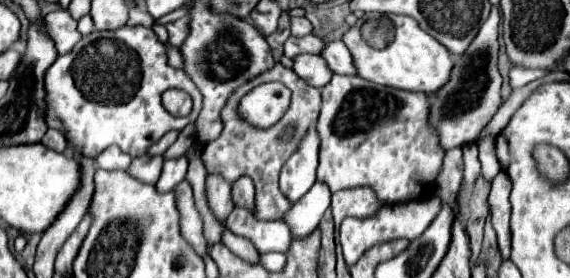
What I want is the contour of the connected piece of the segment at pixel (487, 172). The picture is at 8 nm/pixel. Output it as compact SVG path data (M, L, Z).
M493 137L483 139L483 143L479 145L479 161L481 161L481 175L485 181L493 181L493 177L501 171L497 157L493 155Z

